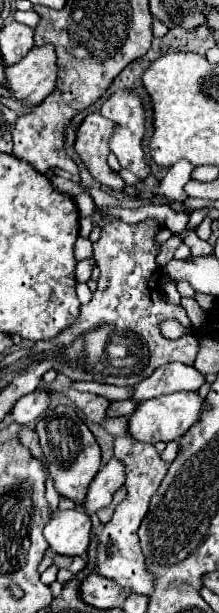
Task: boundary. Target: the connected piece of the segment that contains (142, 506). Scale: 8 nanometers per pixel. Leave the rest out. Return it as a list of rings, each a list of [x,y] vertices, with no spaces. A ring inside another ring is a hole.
[[[129,436],[115,438],[115,456],[125,464],[125,472],[127,472],[125,486],[129,492],[127,492],[127,498],[115,508],[113,518],[105,524],[99,524],[93,530],[93,538],[97,542],[95,568],[93,570],[99,576],[113,580],[123,592],[139,592],[139,594],[149,596],[151,588],[153,588],[153,580],[151,580],[151,574],[145,570],[145,564],[143,564],[143,552],[139,548],[137,528],[139,528],[143,516],[147,514],[151,496],[155,494],[155,490],[159,488],[159,484],[167,472],[167,464],[159,458],[155,446],[131,440]]]

